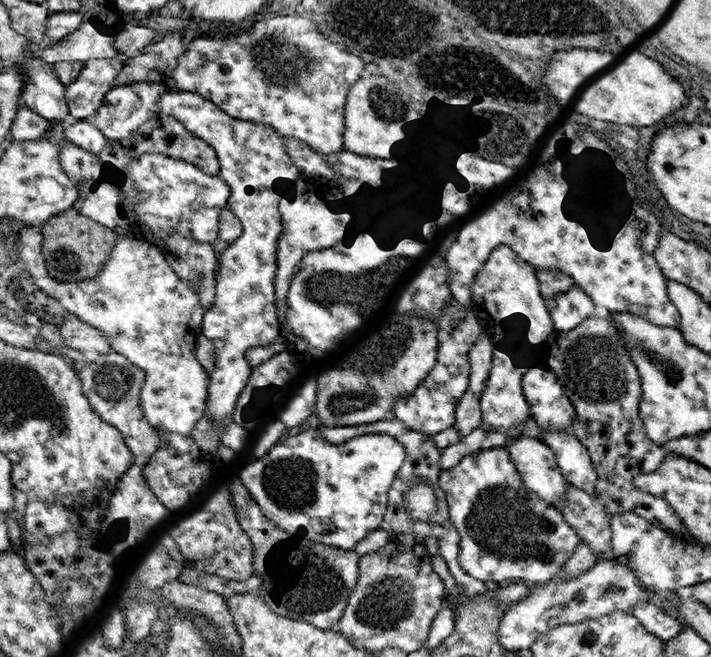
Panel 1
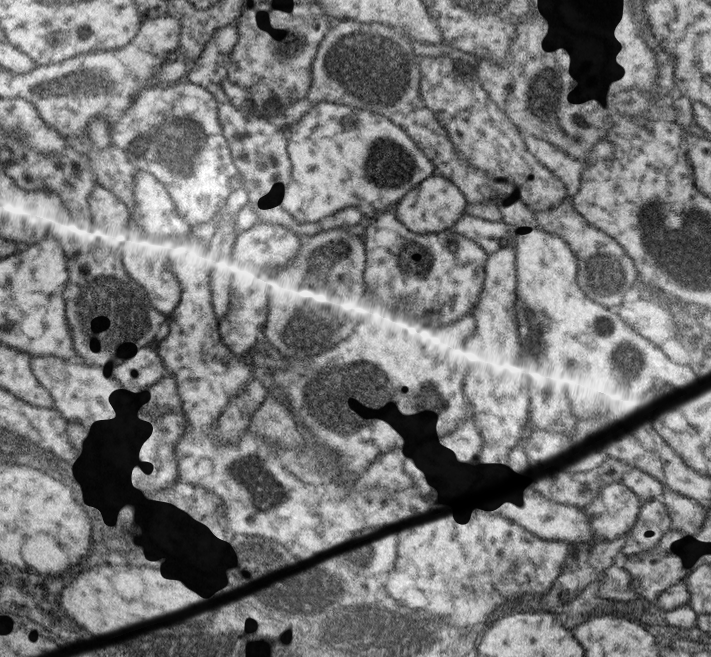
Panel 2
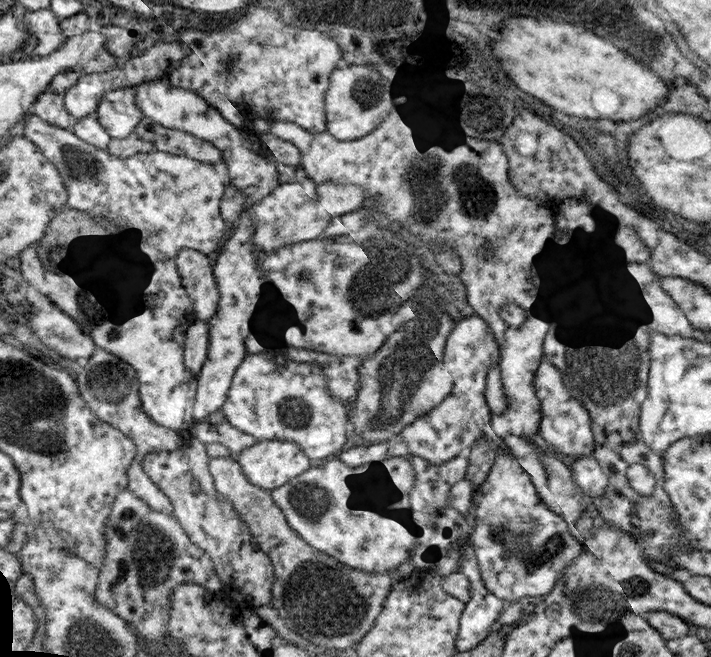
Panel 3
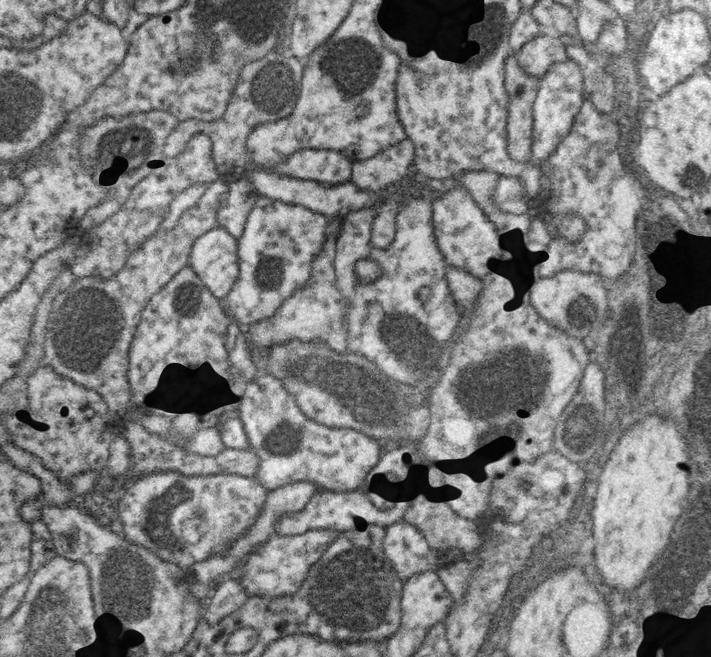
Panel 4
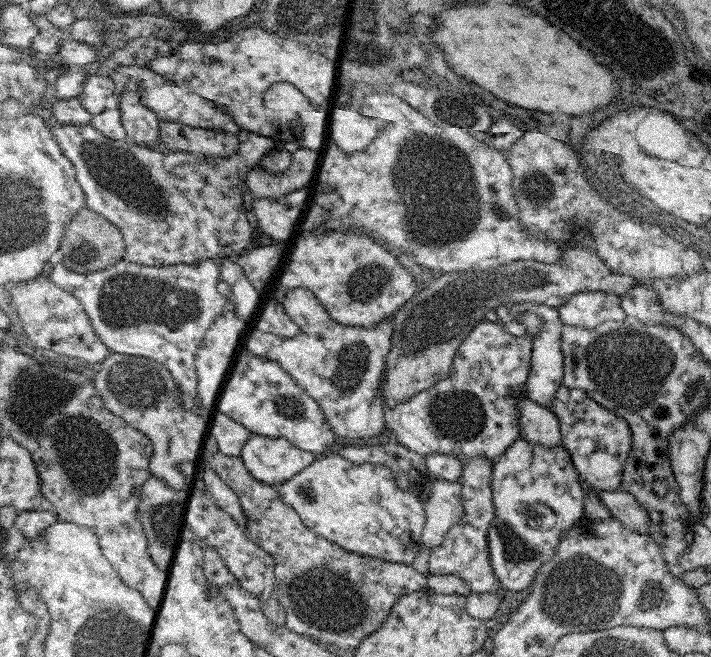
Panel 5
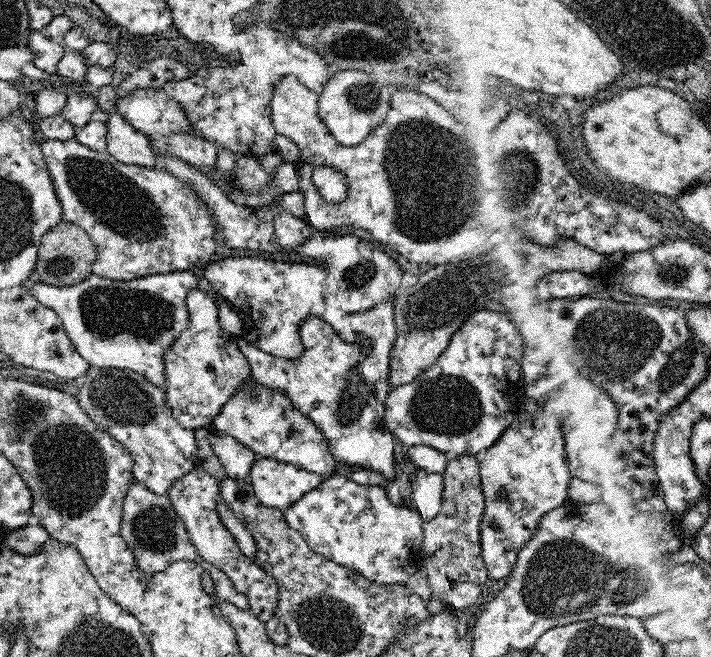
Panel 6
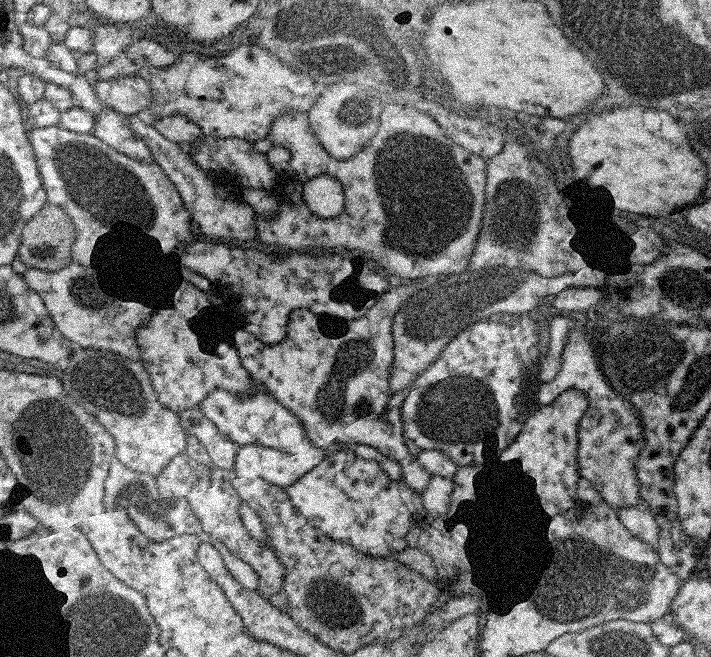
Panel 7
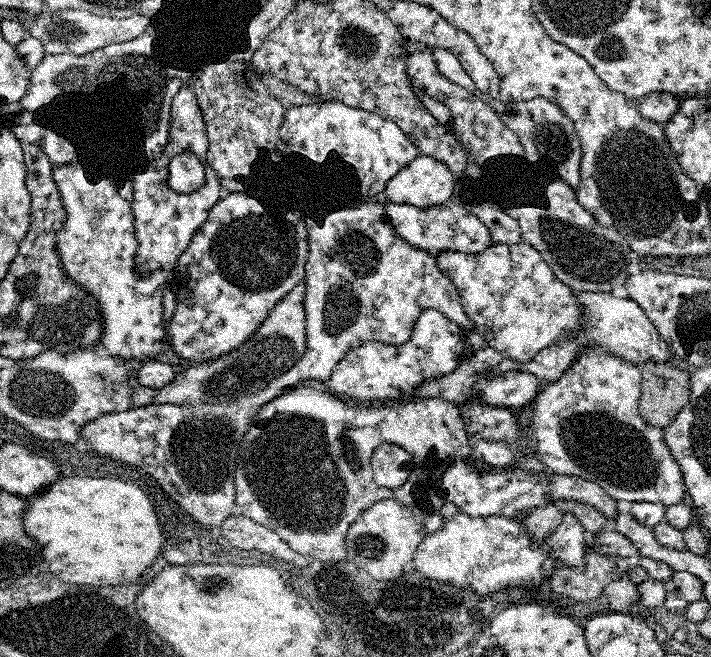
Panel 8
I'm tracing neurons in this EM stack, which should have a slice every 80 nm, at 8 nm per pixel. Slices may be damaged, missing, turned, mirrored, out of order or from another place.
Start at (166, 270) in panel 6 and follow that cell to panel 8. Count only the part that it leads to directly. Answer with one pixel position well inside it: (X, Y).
(588, 424)

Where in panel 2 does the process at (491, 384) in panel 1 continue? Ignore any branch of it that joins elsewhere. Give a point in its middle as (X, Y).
(284, 494)

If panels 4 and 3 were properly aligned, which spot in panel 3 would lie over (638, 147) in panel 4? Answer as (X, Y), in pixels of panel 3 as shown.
(209, 15)

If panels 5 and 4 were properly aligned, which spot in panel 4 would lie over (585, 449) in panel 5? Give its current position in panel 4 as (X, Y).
(270, 563)

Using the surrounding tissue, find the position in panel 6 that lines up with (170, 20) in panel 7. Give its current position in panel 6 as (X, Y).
(187, 36)

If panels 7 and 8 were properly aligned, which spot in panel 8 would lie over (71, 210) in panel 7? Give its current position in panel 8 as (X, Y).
(642, 425)

